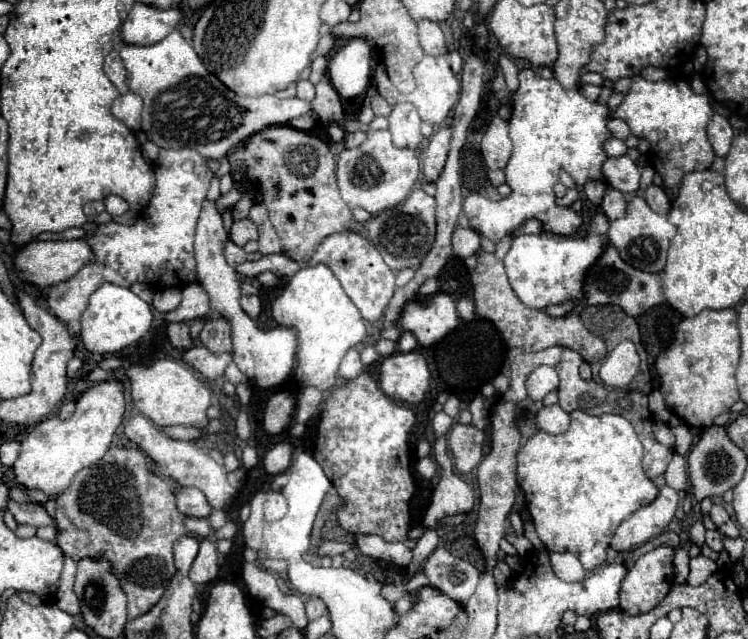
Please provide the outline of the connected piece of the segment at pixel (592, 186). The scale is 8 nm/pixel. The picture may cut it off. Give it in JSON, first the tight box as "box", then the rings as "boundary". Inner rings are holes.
{"box":[585,182,607,206],"boundary":[[[589,182],[589,184],[585,184],[585,194],[587,194],[587,198],[589,198],[595,206],[601,204],[601,198],[603,198],[605,190],[607,190],[607,186],[605,186],[603,182]]]}

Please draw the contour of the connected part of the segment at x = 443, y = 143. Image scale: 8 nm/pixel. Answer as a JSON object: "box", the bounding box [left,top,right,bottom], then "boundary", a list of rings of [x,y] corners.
{"box":[423,126,451,182],"boundary":[[[441,126],[433,136],[423,156],[423,174],[425,180],[435,182],[439,178],[439,172],[443,170],[443,164],[449,154],[449,140],[451,140],[451,128]]]}

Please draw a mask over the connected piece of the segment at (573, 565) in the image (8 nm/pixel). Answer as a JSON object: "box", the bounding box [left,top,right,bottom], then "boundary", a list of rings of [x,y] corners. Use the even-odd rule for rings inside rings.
{"box":[549,552,583,582],"boundary":[[[549,552],[549,558],[551,558],[551,566],[553,566],[553,572],[565,580],[565,582],[579,582],[583,580],[583,566],[581,562],[571,556],[569,552]]]}

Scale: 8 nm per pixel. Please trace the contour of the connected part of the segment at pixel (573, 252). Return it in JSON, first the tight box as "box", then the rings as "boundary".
{"box":[505,220,609,310],"boundary":[[[591,220],[585,236],[555,236],[555,234],[521,234],[513,240],[505,256],[505,270],[509,284],[517,298],[533,310],[545,310],[551,304],[563,304],[573,300],[575,304],[585,300],[583,284],[587,270],[601,258],[603,250],[609,244],[607,230],[609,220]]]}

